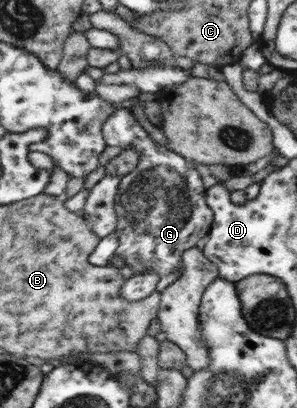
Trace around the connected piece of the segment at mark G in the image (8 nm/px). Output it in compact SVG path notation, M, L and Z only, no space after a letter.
M128 106L114 111L104 121L102 134L106 146L136 149L142 153L138 166L130 173L124 174L114 198L114 210L117 217L114 234L117 234L118 241L120 241L114 256L123 258L125 265L129 266L134 274L142 273L146 269L154 269L161 277L168 275L176 268L180 268L181 256L185 249L194 247L198 240L210 233L213 224L213 210L205 202L206 188L203 186L202 178L188 159L152 140Z

